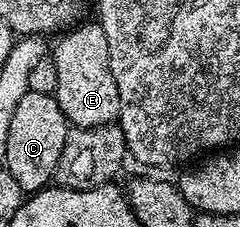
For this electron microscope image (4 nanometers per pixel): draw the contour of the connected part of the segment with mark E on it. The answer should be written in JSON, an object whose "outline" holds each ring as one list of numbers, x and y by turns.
{"outline":[[96,20,80,25,70,28,54,49,52,46,51,56,59,78,55,96,70,126,86,129,112,125,118,120,121,104,119,91,115,87,115,75,111,75,107,35,103,35,103,27]]}

